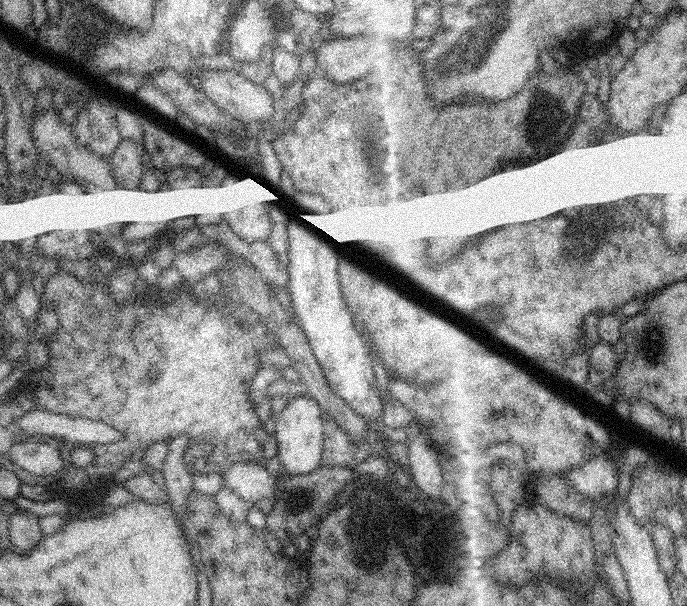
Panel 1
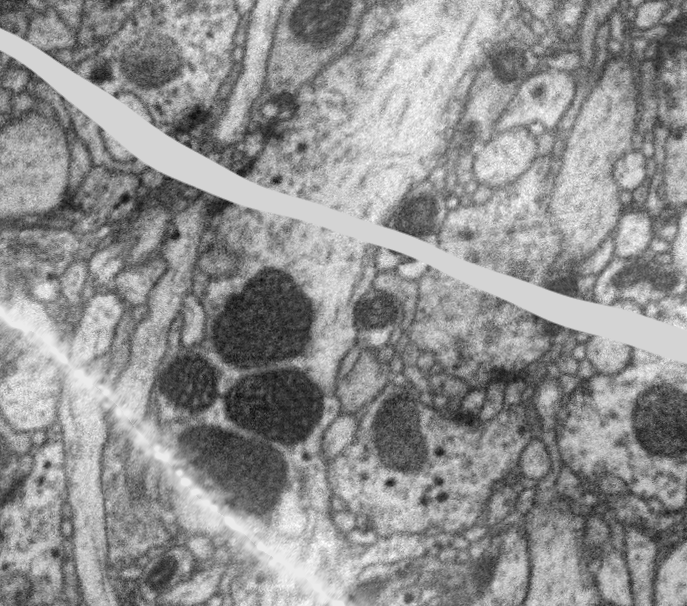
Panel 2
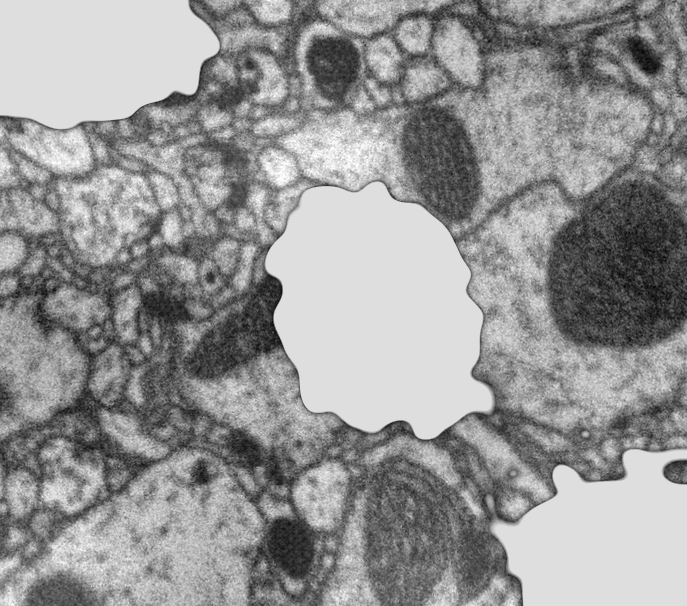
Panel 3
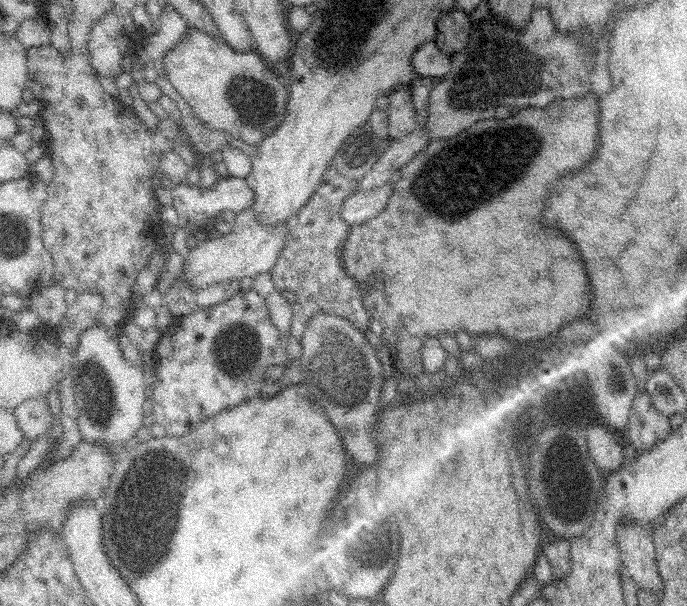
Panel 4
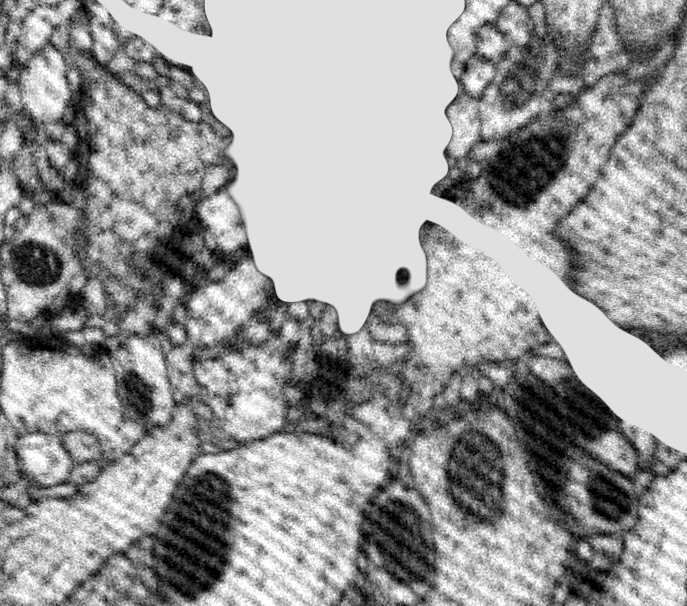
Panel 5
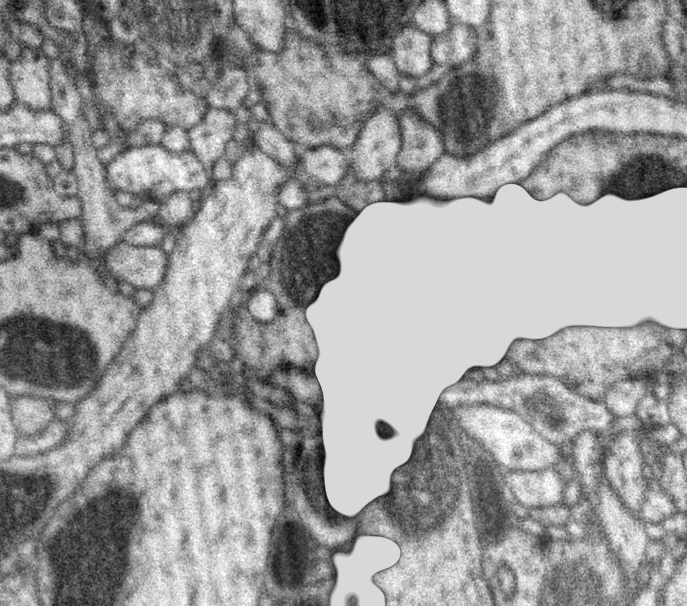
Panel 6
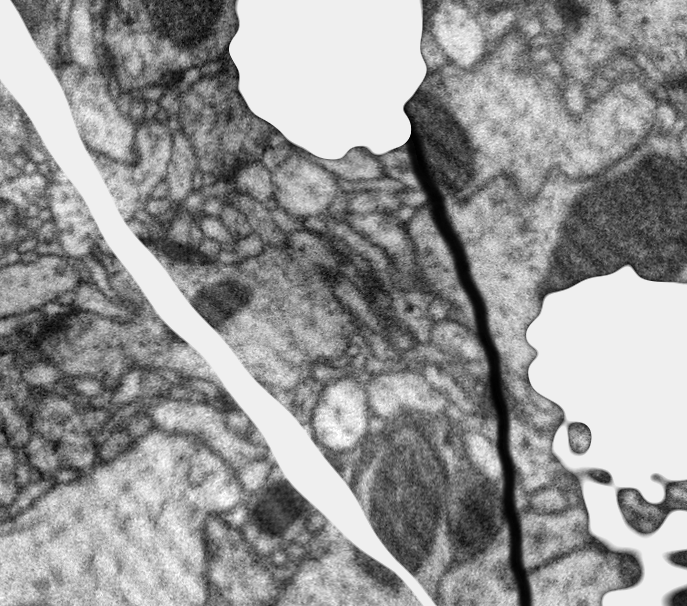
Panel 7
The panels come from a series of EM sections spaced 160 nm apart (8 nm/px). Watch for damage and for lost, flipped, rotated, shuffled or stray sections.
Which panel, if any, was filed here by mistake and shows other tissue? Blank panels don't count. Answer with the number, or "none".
2

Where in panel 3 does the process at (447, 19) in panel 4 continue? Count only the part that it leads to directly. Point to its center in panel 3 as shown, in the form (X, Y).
(421, 80)

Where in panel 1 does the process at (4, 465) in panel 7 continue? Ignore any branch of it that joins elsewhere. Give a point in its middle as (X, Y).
(25, 533)

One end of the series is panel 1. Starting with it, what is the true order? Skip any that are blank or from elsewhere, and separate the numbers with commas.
1, 7, 3, 6, 5, 4

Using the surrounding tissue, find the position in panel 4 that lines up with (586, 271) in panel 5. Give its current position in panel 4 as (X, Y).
(535, 289)

